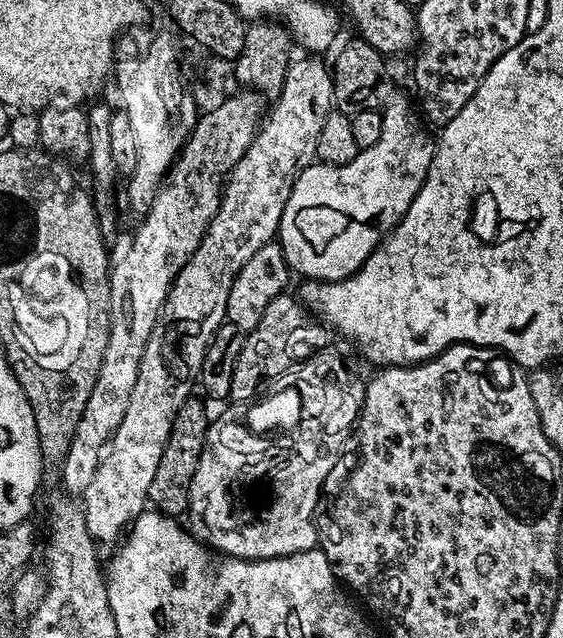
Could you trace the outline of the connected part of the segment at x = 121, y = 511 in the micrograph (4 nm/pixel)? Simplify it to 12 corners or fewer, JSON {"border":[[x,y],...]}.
{"border":[[293,60],[228,172],[142,351],[82,495],[115,546],[226,321],[239,269],[279,234],[334,111],[332,71]]}

